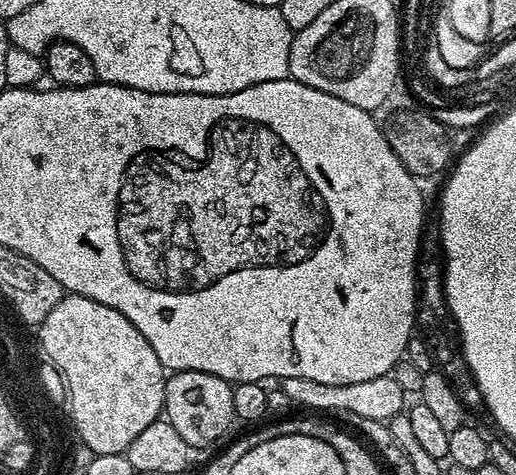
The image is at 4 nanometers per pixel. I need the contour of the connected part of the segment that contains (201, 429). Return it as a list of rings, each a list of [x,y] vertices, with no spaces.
[[[182,369],[164,382],[163,416],[186,439],[189,447],[212,445],[234,424],[233,386],[218,375]]]

